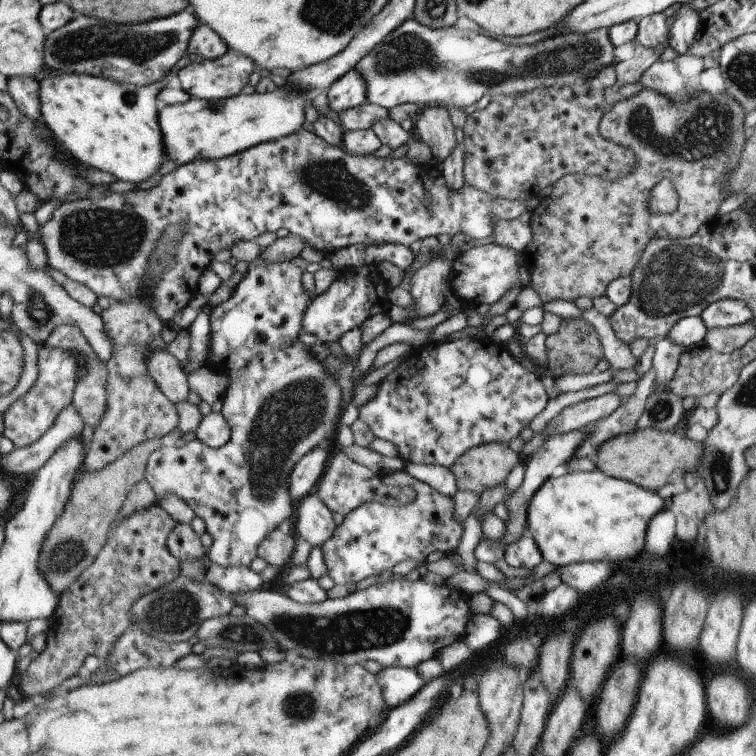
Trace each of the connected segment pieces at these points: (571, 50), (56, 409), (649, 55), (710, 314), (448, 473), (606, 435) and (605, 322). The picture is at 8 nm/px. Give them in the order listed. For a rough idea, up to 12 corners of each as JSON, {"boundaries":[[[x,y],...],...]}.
{"boundaries":[[[411,17],[356,66],[368,102],[469,108],[615,64],[610,30],[533,44]],[[38,348],[35,385],[3,414],[14,448],[39,440],[74,402],[77,360]],[[638,44],[630,59],[617,63],[621,84],[638,82],[668,47],[656,49]],[[721,299],[700,314],[707,329],[739,326],[752,319],[739,299]],[[411,463],[406,470],[453,497],[460,490],[450,468]],[[650,367],[634,393],[608,417],[586,427],[576,455],[594,460],[606,440],[639,428],[652,393]],[[597,308],[582,318],[597,329],[604,356],[615,369],[636,368],[639,357],[617,336],[611,316]]]}

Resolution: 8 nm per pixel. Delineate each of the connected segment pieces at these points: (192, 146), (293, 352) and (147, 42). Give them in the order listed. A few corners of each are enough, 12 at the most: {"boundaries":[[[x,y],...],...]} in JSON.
{"boundaries":[[[281,86],[160,106],[168,159],[217,160],[301,131]],[[253,260],[210,316],[232,437],[156,450],[208,555],[249,566],[334,436],[342,386],[299,342],[312,292]],[[77,16],[47,34],[47,70],[165,83],[201,24]]]}

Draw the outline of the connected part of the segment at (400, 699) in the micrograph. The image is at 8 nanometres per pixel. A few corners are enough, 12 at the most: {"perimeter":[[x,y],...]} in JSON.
{"perimeter":[[383,667],[376,676],[387,710],[426,684],[417,670]]}

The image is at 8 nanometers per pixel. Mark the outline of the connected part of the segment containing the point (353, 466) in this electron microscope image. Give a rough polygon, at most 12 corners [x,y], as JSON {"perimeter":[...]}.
{"perimeter":[[336,450],[317,493],[346,517],[366,502],[408,506],[413,488],[388,485]]}

